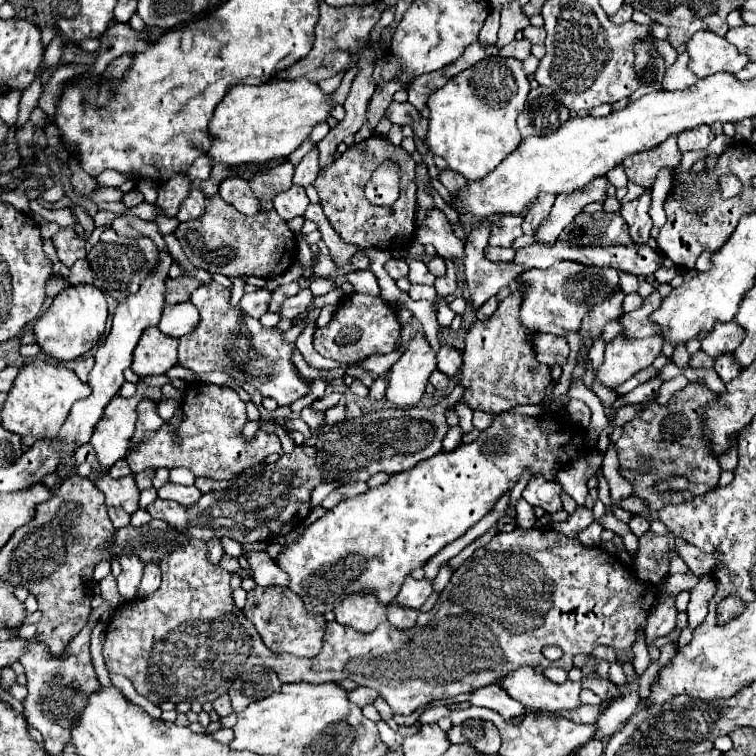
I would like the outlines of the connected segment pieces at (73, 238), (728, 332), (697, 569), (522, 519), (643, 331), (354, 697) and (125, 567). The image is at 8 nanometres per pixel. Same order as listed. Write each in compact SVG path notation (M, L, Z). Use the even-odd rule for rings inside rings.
M61 227L53 235L53 243L63 265L71 267L75 261L85 259L85 239L79 237L73 227Z
M737 321L717 323L713 331L703 335L701 349L711 357L717 357L721 353L733 353L737 345L743 341L743 337L745 337L745 331L737 325Z
M676 539L676 548L689 570L699 578L713 570L717 557L720 556L717 552L704 553L695 546L685 543L683 539Z
M519 499L515 509L517 509L517 517L515 517L517 519L517 527L531 529L535 525L535 521L537 521L537 517L533 513L533 507L529 503L525 503L525 499Z
M653 291L649 297L643 299L643 305L631 313L625 313L621 317L621 325L623 331L621 335L629 335L635 339L641 337L651 337L651 335L659 335L661 327L657 327L657 323L651 321L651 313L661 305L661 295L657 291Z
M357 687L357 689L349 691L349 699L351 699L355 705L359 705L359 707L365 707L365 705L373 703L377 697L379 697L377 691L365 689L365 687Z
M121 553L118 559L121 563L121 575L117 577L117 587L123 599L133 599L137 595L137 587L141 583L144 564L135 553Z

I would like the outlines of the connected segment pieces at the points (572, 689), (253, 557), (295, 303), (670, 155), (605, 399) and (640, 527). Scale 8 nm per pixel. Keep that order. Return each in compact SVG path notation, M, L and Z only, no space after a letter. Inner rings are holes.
M519 667L517 671L509 673L509 677L501 679L505 691L513 695L513 699L521 701L527 709L541 709L541 711L571 711L581 705L579 691L581 681L570 680L557 685L545 679L541 671L535 671L531 667Z
M253 551L249 553L249 567L253 571L253 579L261 587L287 587L289 585L289 575L279 569L279 565L269 557L267 551Z
M301 289L297 295L287 297L287 299L281 303L281 307L279 307L281 319L293 319L293 317L297 317L299 313L303 313L303 311L311 305L311 301L313 301L311 289Z
M671 135L659 147L625 157L623 167L625 167L627 179L631 183L637 183L637 185L649 189L655 183L657 173L661 169L665 169L665 167L677 169L683 154L677 145L677 138L676 135Z
M595 379L595 383L593 383L593 391L595 391L595 395L601 399L603 407L611 407L611 405L615 403L615 399L617 399L617 393L615 393L613 389L601 385L599 379Z
M633 515L631 521L629 521L629 527L637 537L641 537L645 531L649 531L649 521L643 519L641 515Z

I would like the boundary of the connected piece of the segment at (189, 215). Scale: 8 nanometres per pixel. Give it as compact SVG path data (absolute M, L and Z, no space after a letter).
M191 189L189 195L183 199L177 219L179 221L189 221L189 219L197 219L201 217L205 211L205 195L199 189Z

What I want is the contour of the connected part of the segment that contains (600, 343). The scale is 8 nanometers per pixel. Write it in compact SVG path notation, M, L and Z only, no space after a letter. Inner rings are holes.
M597 337L597 343L593 343L591 349L589 349L589 357L593 361L593 369L597 369L603 363L603 351L605 351L605 341L603 341L603 337Z

